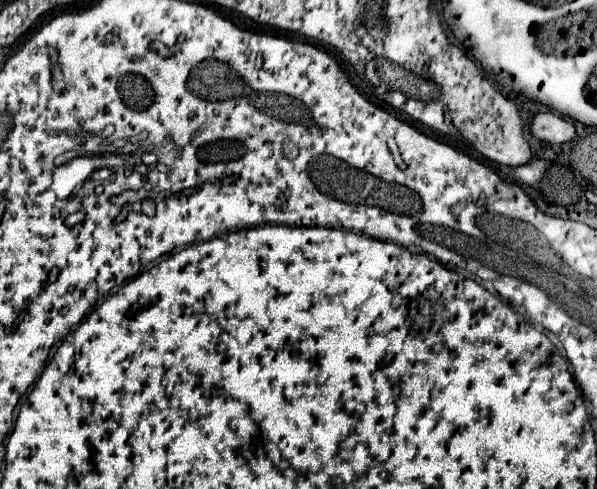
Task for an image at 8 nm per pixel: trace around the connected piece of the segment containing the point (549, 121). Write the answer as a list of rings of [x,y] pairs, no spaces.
[[[547,112],[547,114],[537,114],[533,118],[531,134],[535,138],[551,142],[551,144],[565,144],[577,136],[577,130],[567,118],[557,116],[553,112]]]

